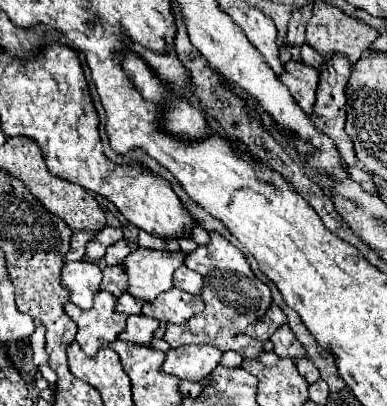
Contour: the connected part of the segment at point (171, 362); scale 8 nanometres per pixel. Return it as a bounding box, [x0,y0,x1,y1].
[160,344,222,382]

